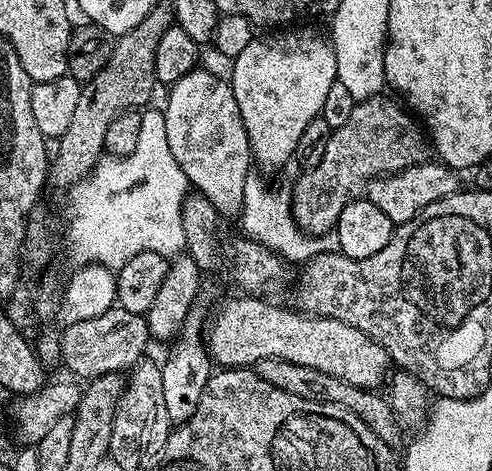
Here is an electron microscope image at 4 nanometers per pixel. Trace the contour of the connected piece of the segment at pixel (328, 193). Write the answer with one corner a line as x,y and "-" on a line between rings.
381,94
359,101
350,119
343,126
332,129
332,137
323,151
322,162
299,173
301,176
290,191
290,201
292,216
300,229
311,234
335,229
342,210
369,180
425,163
427,156
424,155
430,152
425,129
411,111
386,97

